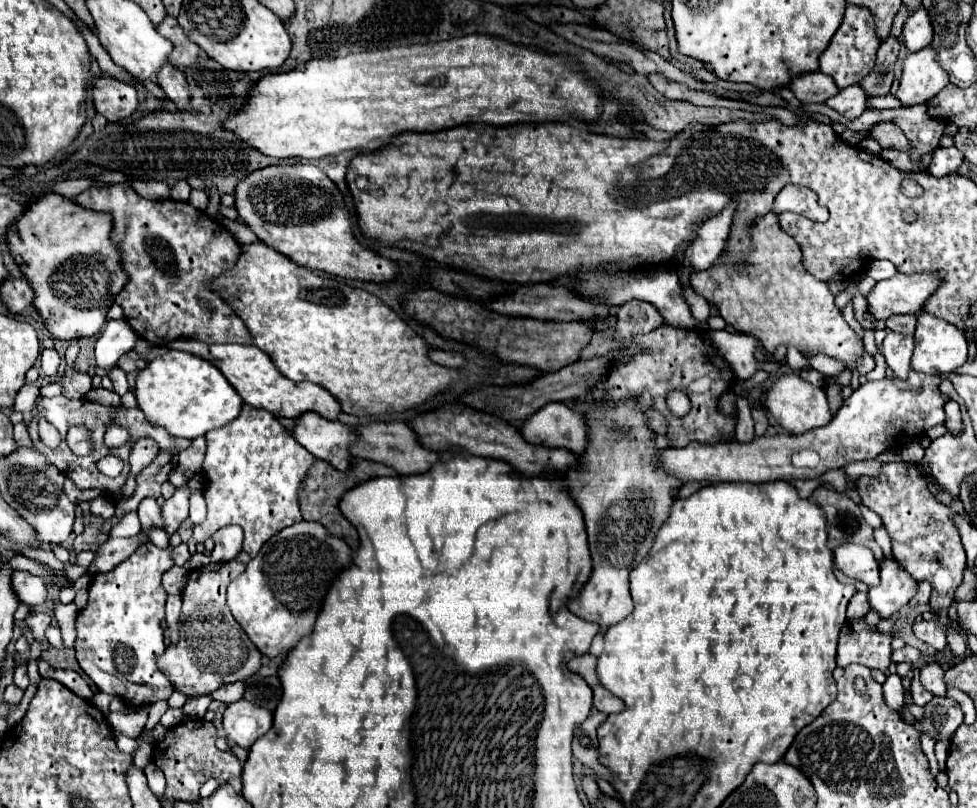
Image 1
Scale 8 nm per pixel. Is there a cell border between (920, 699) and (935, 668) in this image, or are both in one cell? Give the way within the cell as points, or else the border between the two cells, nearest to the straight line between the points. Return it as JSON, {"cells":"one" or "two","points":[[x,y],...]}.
{"cells":"two","points":[[918,673],[921,683],[923,684],[923,687],[927,689],[927,691],[930,691],[934,696]]}

